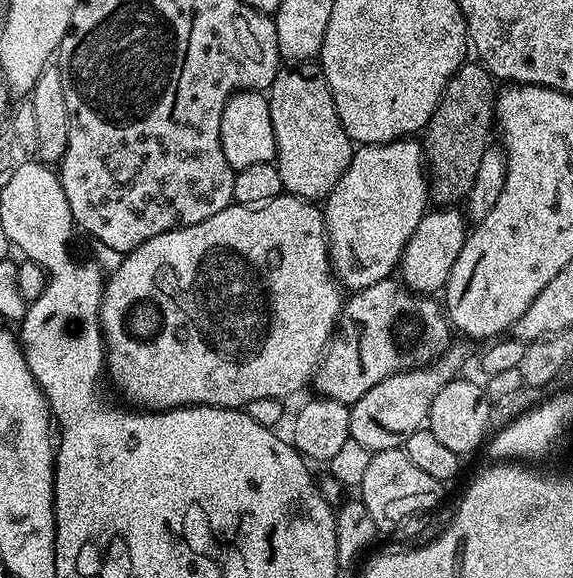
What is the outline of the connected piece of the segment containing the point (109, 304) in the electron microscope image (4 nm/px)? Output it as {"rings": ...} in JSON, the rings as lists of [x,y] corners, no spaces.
{"rings":[[[286,192],[258,206],[232,204],[217,212],[217,216],[201,220],[201,224],[161,232],[161,236],[145,240],[145,244],[122,255],[118,261],[119,267],[106,279],[99,309],[99,326],[103,330],[105,343],[105,370],[109,375],[109,382],[111,378],[112,384],[124,398],[122,401],[132,402],[135,405],[132,407],[142,408],[147,412],[175,410],[179,406],[220,406],[238,410],[245,408],[249,400],[262,400],[264,396],[287,400],[290,394],[297,393],[306,382],[308,385],[314,379],[327,343],[335,332],[345,301],[344,291],[331,268],[331,256],[327,248],[327,225],[323,222],[322,209],[314,201]]]}

